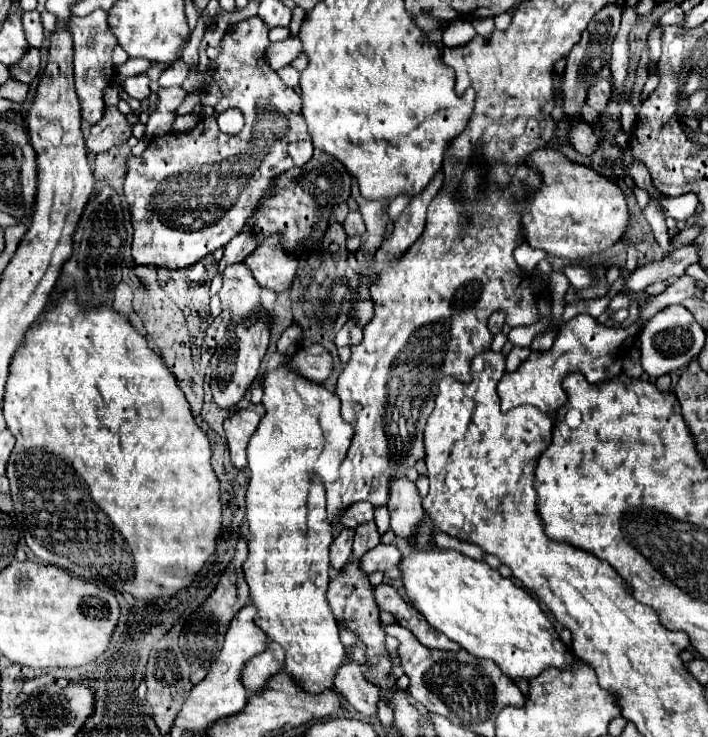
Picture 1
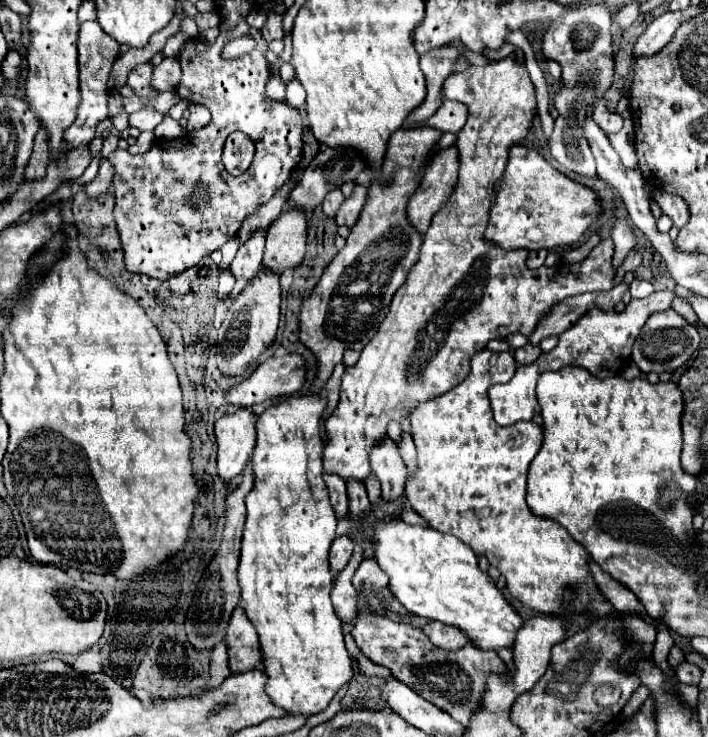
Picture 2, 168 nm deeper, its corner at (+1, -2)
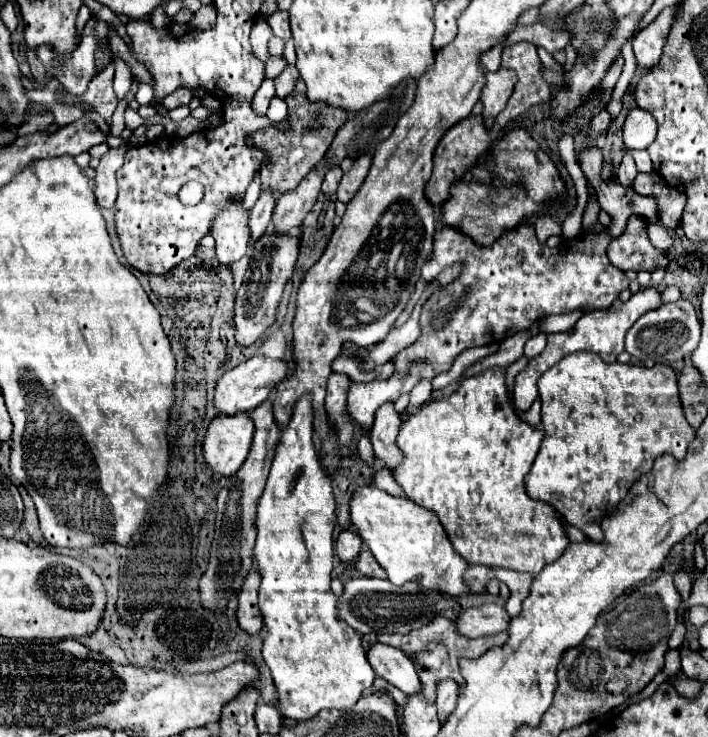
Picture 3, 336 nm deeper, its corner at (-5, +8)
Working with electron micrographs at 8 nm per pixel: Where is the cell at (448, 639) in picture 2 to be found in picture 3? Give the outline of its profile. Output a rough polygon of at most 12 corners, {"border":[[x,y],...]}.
{"border":[[500,605],[464,609],[456,629],[464,637],[506,631],[510,617]]}

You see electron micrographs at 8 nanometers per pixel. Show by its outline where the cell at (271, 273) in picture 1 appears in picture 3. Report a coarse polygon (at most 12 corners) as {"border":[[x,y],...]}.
{"border":[[308,173],[292,193],[278,199],[274,233],[302,227],[316,203],[322,177]]}

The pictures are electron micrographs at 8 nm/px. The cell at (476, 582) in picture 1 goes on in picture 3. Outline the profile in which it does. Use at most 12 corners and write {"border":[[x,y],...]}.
{"border":[[374,485],[352,523],[394,585],[468,597],[440,519]]}

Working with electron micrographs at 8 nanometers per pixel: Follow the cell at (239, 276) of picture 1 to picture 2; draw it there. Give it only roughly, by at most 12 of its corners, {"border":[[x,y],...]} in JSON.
{"border":[[254,231],[230,265],[250,281],[260,271],[266,231]]}

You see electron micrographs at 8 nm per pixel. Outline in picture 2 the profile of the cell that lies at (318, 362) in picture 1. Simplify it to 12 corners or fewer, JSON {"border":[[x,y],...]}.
{"border":[[270,357],[226,391],[228,405],[250,409],[296,395],[304,359]]}

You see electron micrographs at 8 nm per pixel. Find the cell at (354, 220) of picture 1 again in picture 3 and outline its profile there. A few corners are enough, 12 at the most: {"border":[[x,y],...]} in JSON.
{"border":[[364,153],[338,185],[338,199],[348,203],[358,193],[372,165]]}

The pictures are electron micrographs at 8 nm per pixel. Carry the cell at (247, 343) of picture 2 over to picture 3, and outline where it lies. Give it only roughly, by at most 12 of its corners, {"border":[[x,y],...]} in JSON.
{"border":[[266,233],[236,293],[234,331],[254,345],[276,321],[296,237]]}

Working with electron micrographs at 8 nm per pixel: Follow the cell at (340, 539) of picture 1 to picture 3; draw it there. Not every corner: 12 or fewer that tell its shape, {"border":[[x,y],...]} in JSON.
{"border":[[346,529],[336,541],[340,561],[358,557],[362,539]]}

